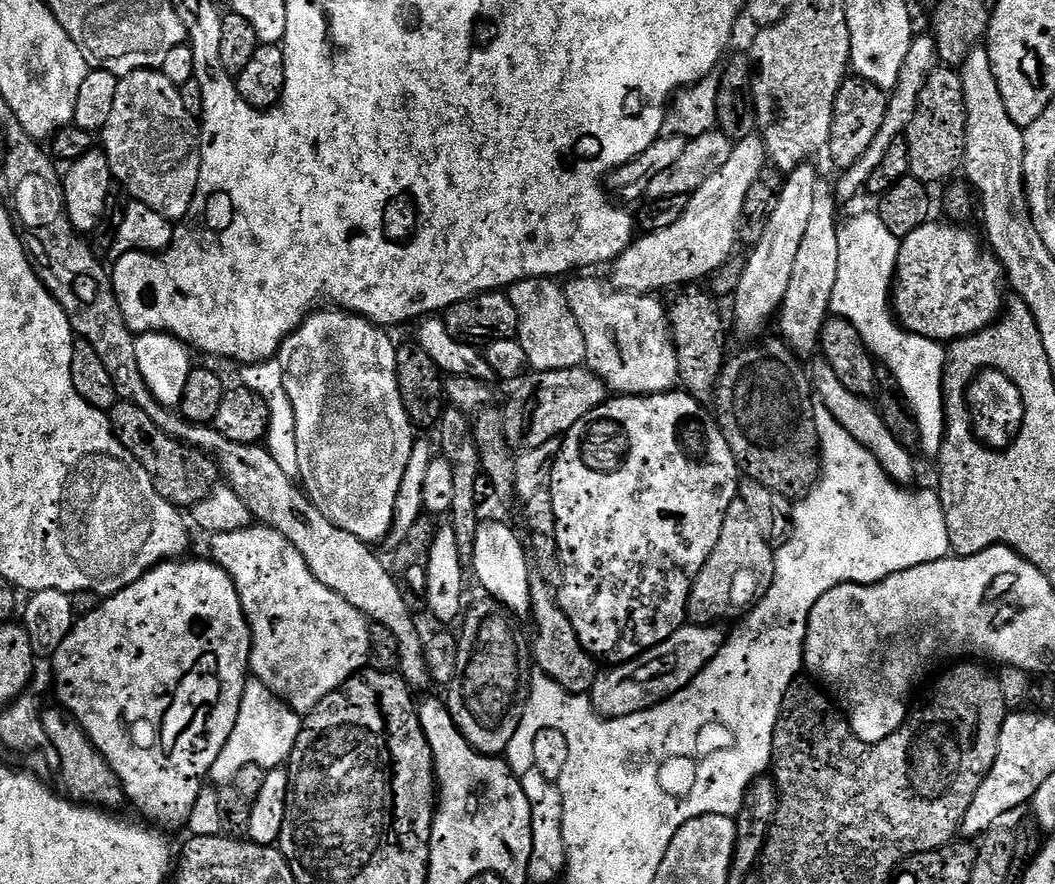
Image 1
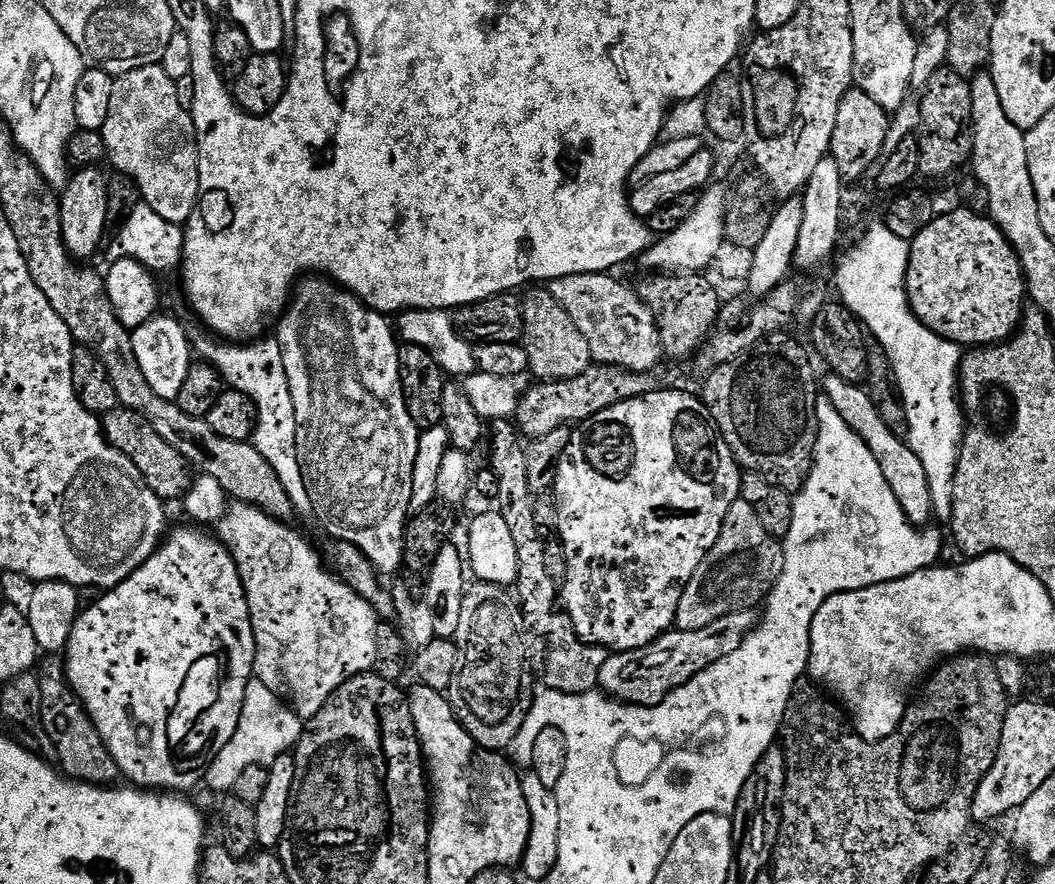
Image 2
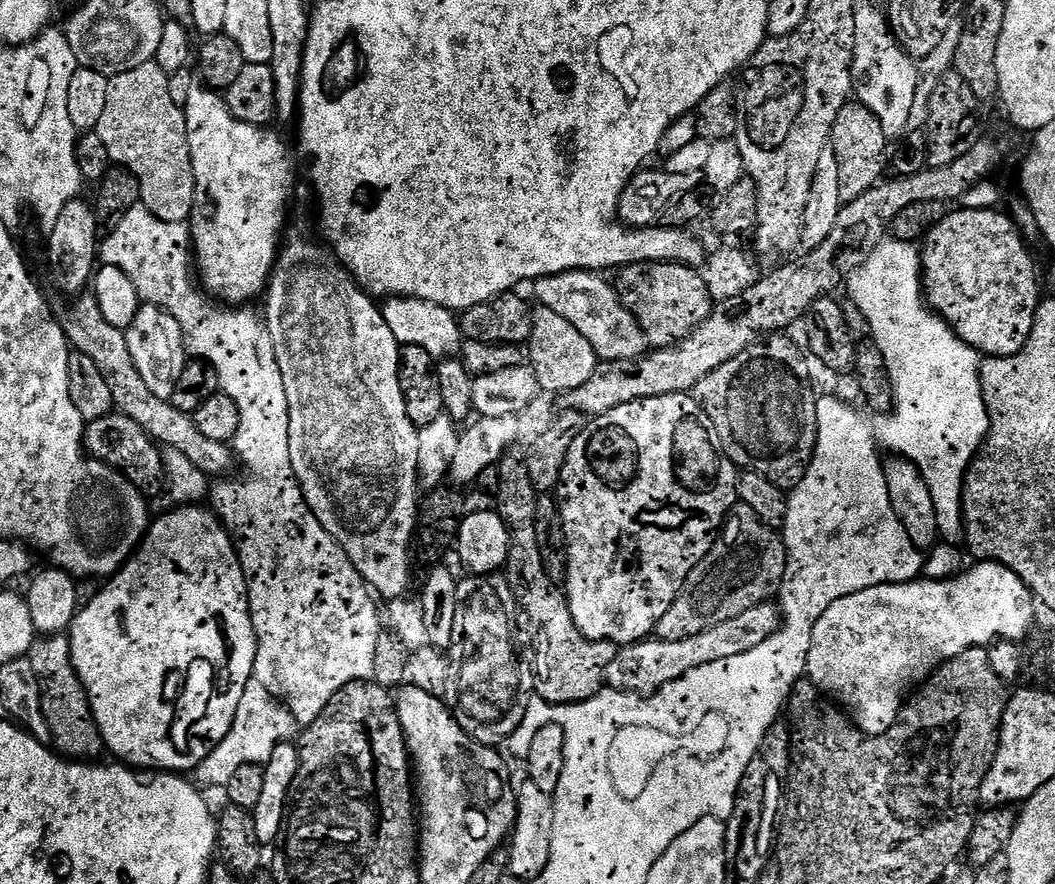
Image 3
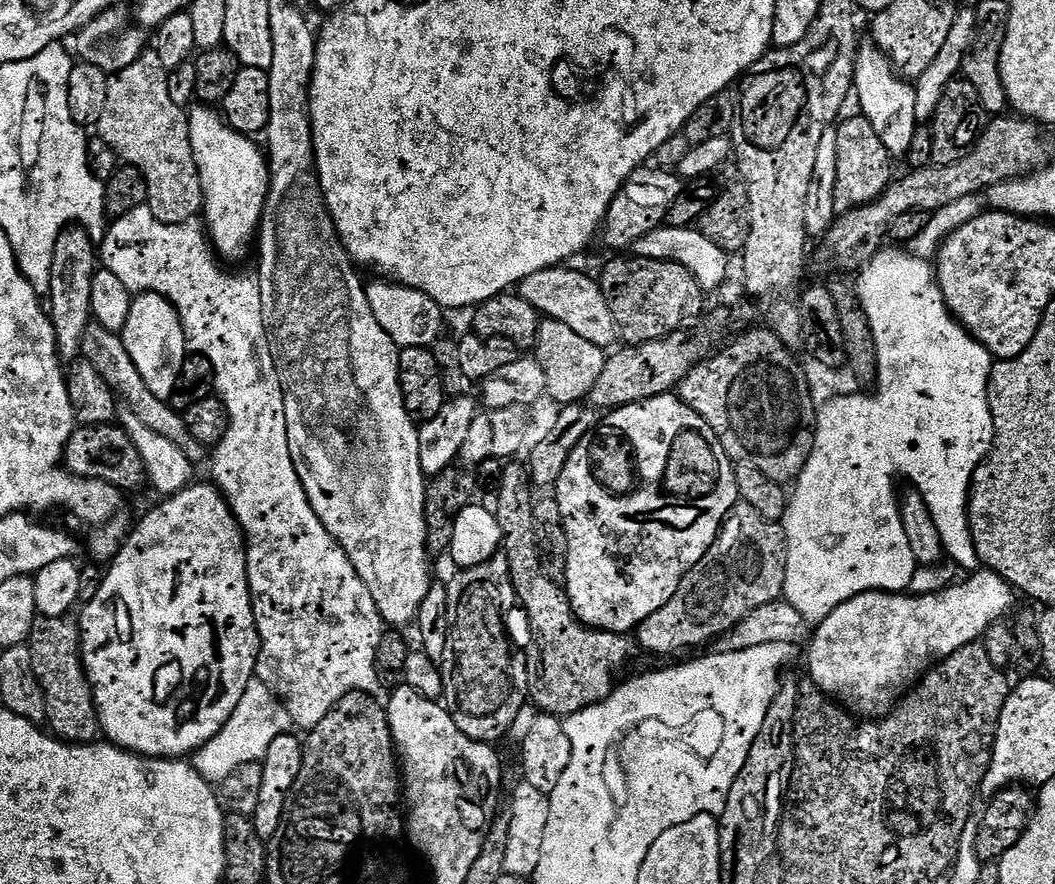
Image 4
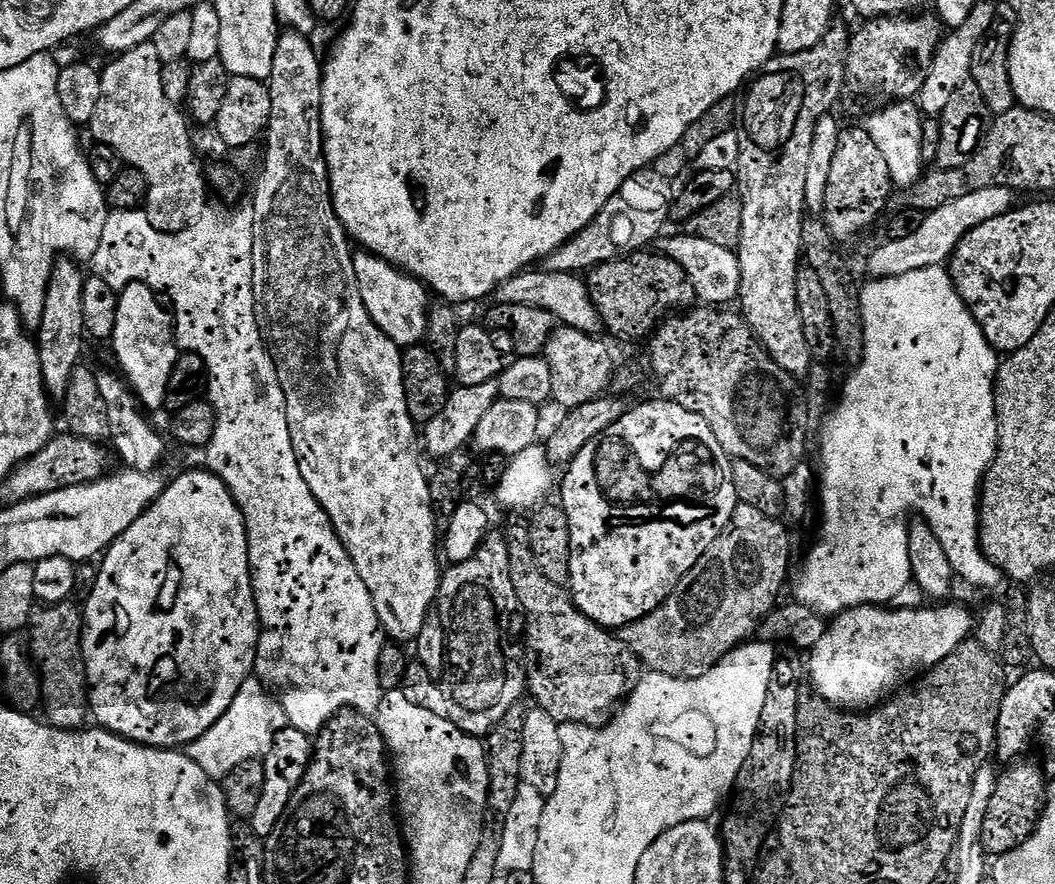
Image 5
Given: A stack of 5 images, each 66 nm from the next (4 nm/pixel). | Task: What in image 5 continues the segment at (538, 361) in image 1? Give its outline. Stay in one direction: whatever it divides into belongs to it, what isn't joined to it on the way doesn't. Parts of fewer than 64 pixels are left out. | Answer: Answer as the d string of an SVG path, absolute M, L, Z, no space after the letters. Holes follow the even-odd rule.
M560 326L553 332L550 342L546 342L542 355L550 366L552 400L560 403L564 410L577 408L591 400L599 400L609 391L614 375L612 352L602 341L596 339L600 338Z

